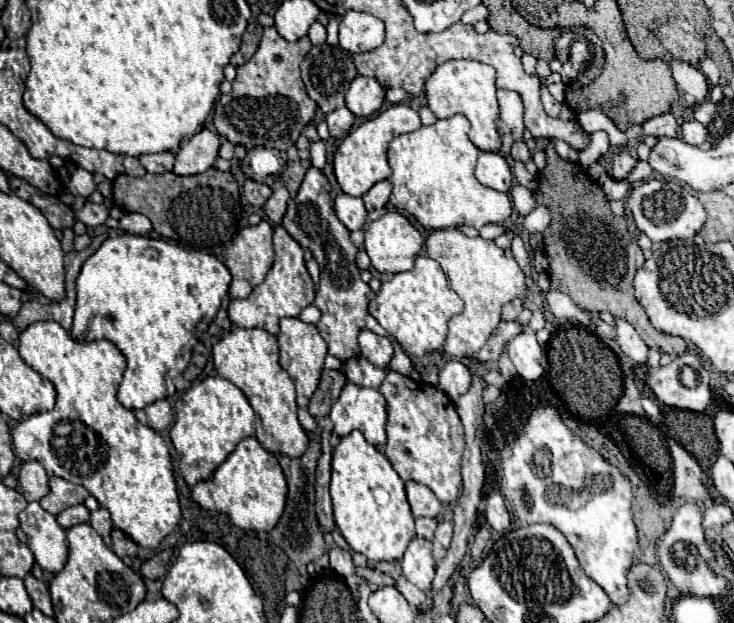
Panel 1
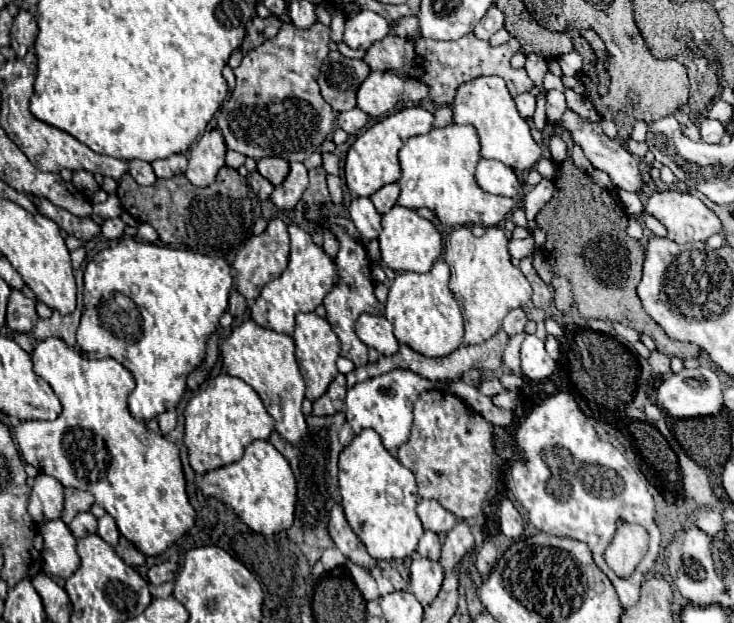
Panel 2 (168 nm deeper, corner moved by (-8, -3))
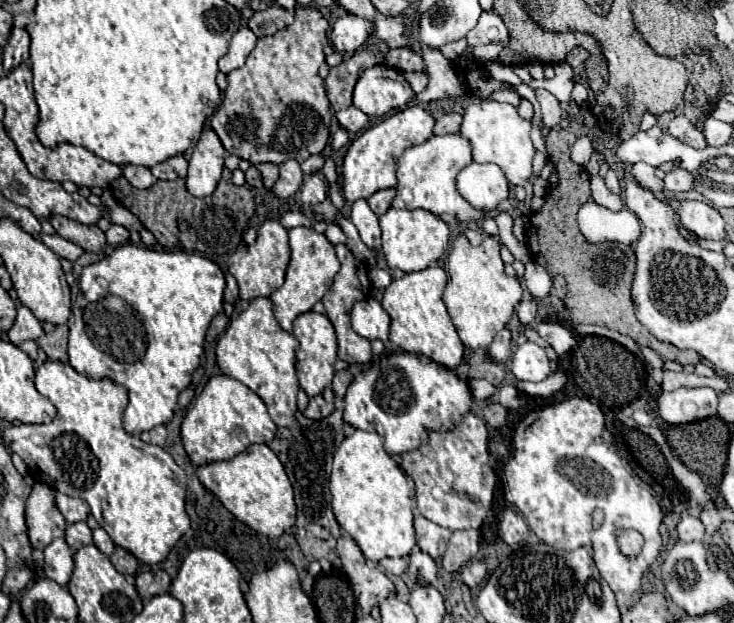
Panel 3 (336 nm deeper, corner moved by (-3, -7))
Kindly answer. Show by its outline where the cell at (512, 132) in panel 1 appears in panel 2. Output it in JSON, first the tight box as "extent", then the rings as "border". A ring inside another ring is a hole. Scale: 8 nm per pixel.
{"extent":[514,93,536,119],"border":[[[520,93],[518,97],[514,97],[516,101],[516,107],[518,107],[518,113],[522,115],[522,119],[530,119],[534,115],[534,109],[536,109],[536,99],[532,93]]]}

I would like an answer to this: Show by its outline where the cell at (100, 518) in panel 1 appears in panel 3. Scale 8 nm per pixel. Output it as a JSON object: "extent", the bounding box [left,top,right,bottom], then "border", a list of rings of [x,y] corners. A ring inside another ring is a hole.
{"extent":[93,527,115,557],"border":[[[97,527],[97,529],[93,531],[93,545],[95,545],[103,555],[107,555],[107,557],[111,557],[111,553],[113,553],[113,549],[115,549],[111,537],[109,537],[107,531],[101,529],[101,527]]]}

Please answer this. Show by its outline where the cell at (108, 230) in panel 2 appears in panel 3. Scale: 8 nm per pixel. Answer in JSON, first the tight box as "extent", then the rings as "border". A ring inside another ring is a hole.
{"extent":[105,225,129,245],"border":[[[111,225],[105,235],[107,235],[109,245],[125,245],[125,243],[129,243],[129,231],[125,227],[121,227],[121,225]]]}

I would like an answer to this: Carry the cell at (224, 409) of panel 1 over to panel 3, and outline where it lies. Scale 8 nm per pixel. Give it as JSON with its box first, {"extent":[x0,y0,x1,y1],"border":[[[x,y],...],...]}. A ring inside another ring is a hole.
{"extent":[181,375,277,467],"border":[[[215,375],[207,381],[181,425],[183,447],[197,467],[213,461],[231,459],[253,443],[271,443],[275,435],[277,425],[269,417],[261,397],[245,387],[241,381],[227,375]]]}

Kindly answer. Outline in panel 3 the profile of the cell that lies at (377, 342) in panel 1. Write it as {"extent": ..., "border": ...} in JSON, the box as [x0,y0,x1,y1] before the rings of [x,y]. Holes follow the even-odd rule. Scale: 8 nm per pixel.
{"extent":[351,297,389,343],"border":[[[367,297],[367,299],[357,301],[353,305],[351,325],[361,337],[365,337],[369,341],[381,339],[383,343],[387,343],[387,337],[389,337],[389,315],[381,307],[381,303],[375,301],[373,297]]]}

